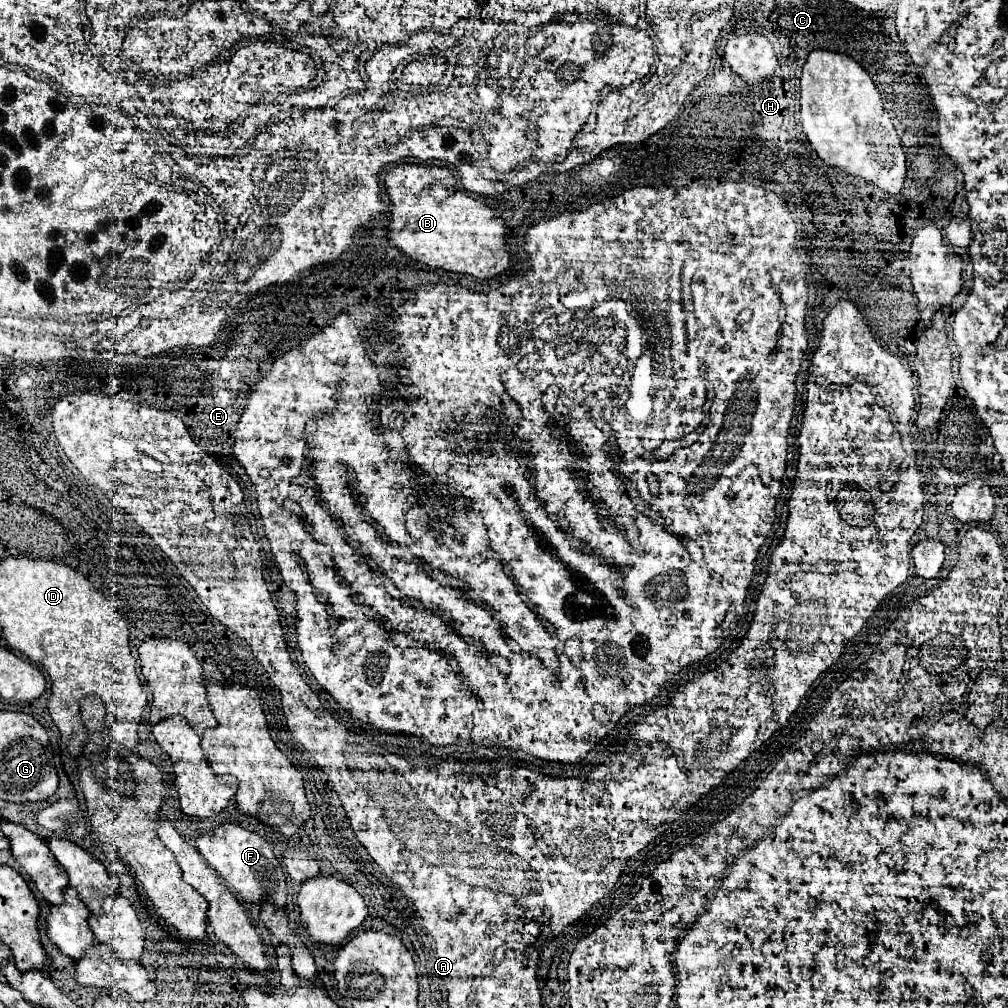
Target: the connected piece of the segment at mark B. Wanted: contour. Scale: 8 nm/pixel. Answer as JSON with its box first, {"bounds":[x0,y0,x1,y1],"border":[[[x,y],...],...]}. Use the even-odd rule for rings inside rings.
{"bounds":[385,163,513,279],"border":[[[413,163],[399,165],[387,173],[385,185],[393,205],[389,239],[411,259],[429,267],[467,273],[477,279],[493,279],[511,267],[513,259],[507,245],[507,225],[499,219],[497,211],[467,195],[449,169]],[[435,179],[443,181],[451,191],[445,203],[435,203],[429,195],[429,185]]]}

